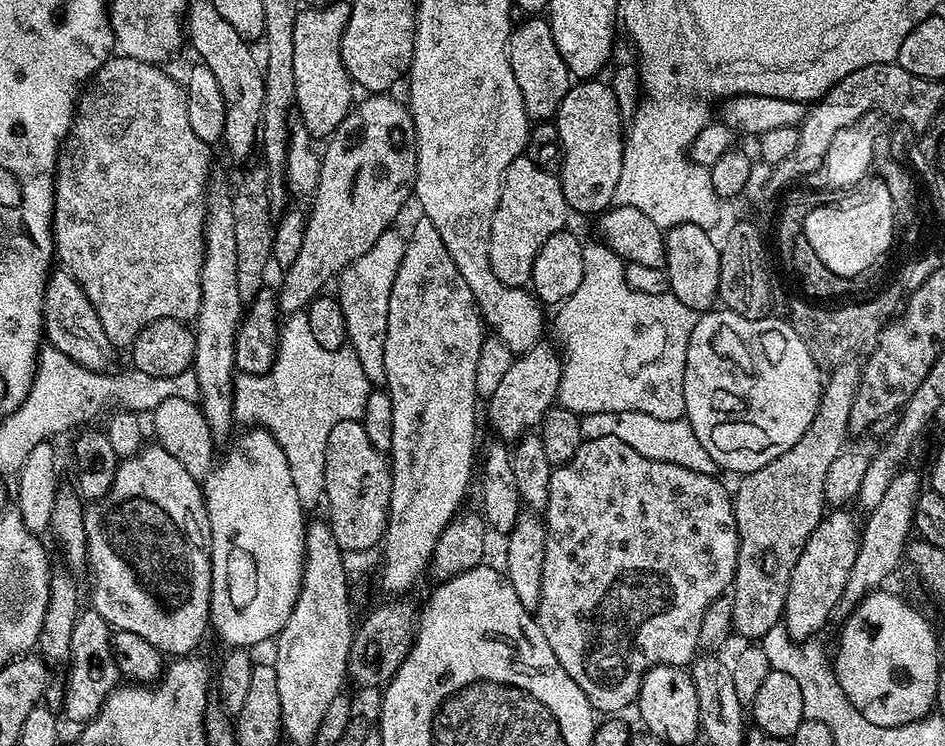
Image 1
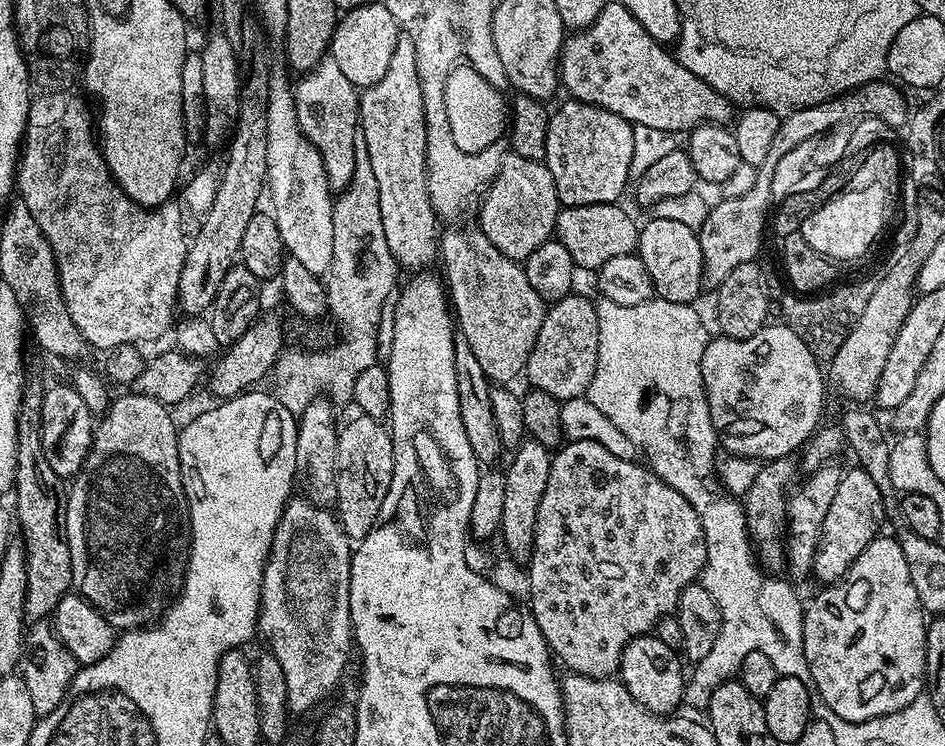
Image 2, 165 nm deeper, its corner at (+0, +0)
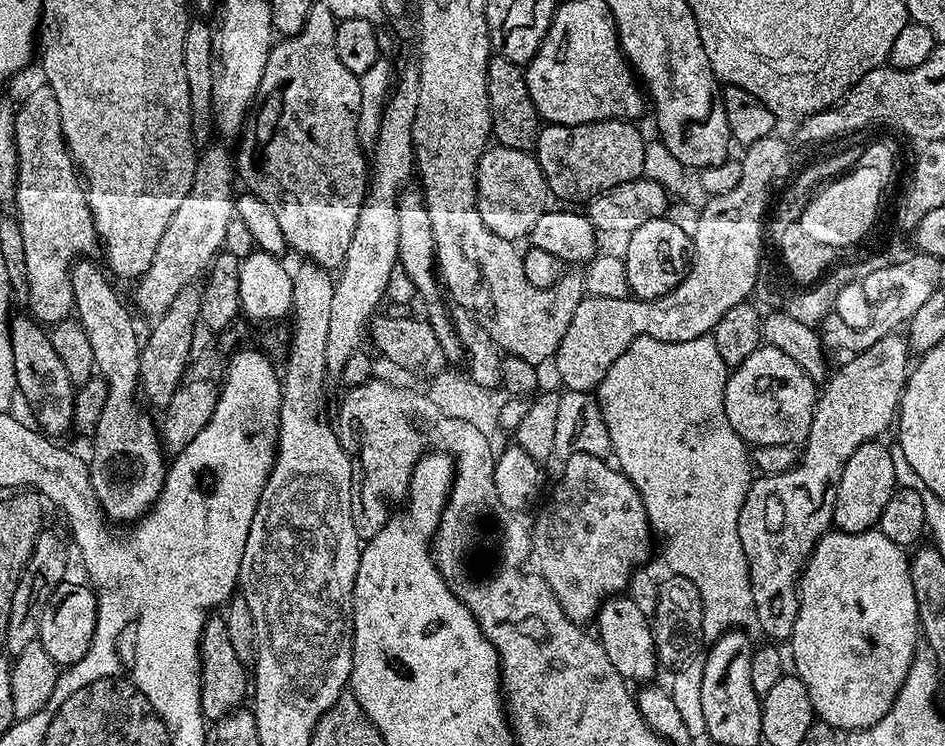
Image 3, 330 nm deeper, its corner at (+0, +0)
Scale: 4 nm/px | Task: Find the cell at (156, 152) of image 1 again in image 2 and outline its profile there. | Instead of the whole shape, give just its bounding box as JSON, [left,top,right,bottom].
[15,64,189,350]

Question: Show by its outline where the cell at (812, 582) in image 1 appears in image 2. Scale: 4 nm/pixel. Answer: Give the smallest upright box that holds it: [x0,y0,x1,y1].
[811,466,886,586]

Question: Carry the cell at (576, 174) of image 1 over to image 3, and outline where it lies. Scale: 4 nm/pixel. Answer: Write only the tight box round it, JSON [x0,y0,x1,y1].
[534,120,646,202]

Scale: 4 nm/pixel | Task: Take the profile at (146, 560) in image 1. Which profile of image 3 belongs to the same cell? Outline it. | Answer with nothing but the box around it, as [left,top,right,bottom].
[69,258,166,522]

